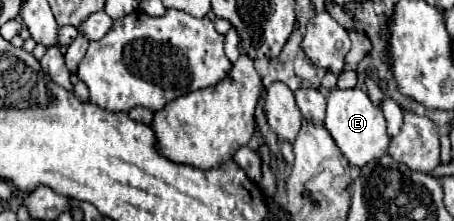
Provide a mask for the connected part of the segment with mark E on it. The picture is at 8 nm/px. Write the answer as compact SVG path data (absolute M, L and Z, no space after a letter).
M332 89L328 93L328 109L326 109L326 123L324 127L332 135L338 149L350 161L350 165L364 167L372 159L380 159L388 151L390 137L386 133L386 119L382 111L372 105L370 97L362 89Z

